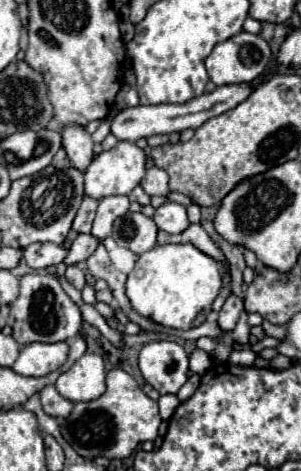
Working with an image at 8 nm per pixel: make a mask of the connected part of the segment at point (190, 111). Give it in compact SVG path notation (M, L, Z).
M251 83L223 85L223 87L217 87L211 93L203 93L201 97L195 97L195 99L191 99L187 103L181 103L181 105L149 105L149 107L137 105L137 107L131 107L131 109L123 109L113 117L111 133L117 139L137 141L141 137L151 137L151 135L157 135L157 133L173 133L173 131L181 133L185 129L197 129L205 121L209 121L211 117L217 117L217 115L237 107L239 103L243 103L253 91L255 91L255 87Z

